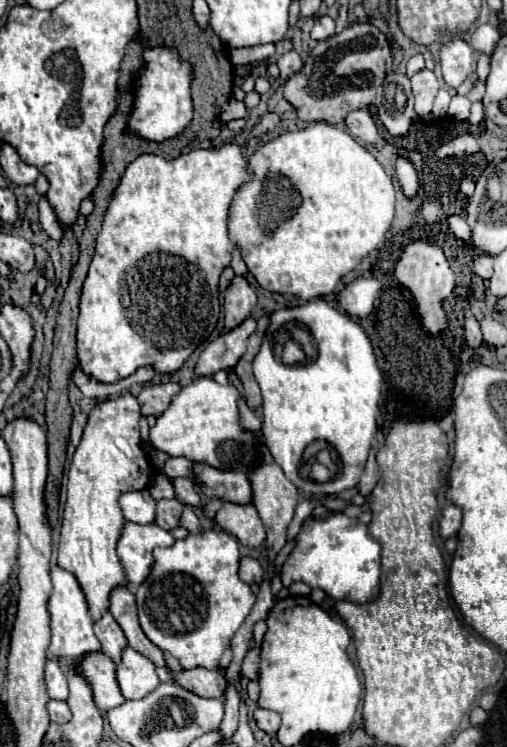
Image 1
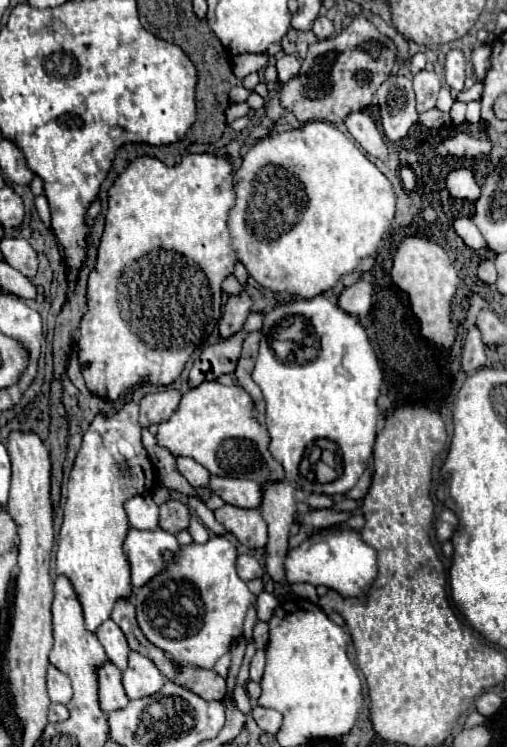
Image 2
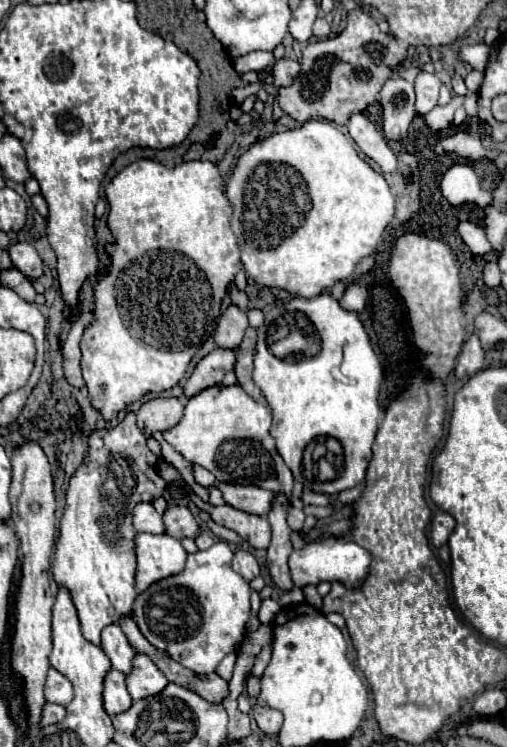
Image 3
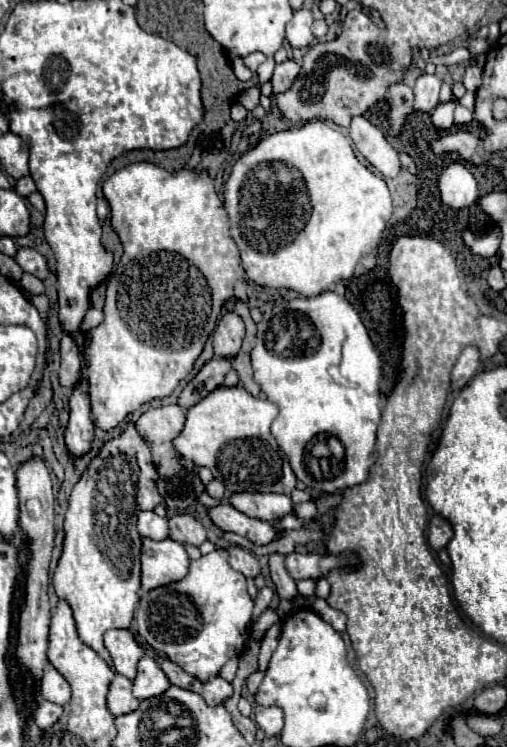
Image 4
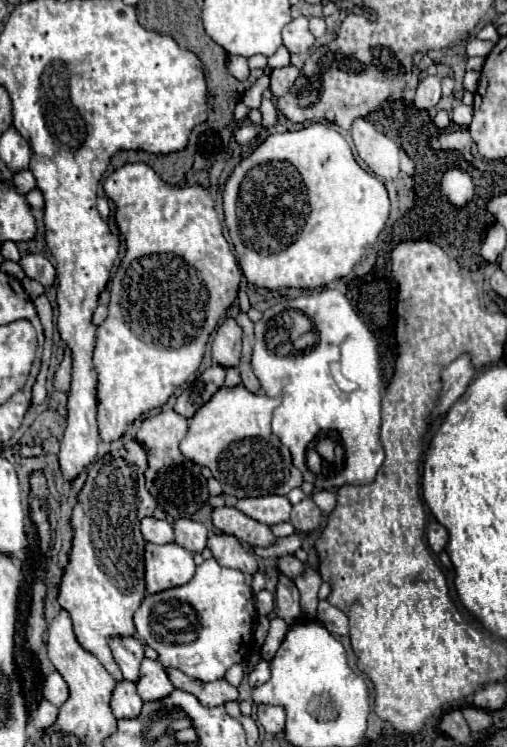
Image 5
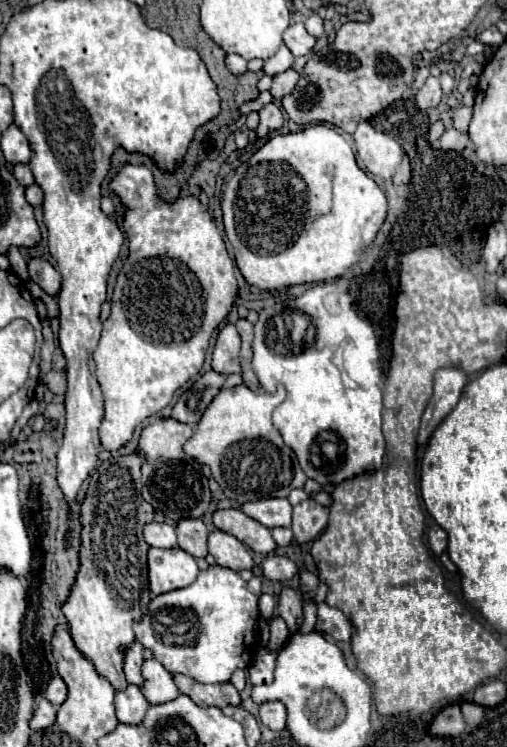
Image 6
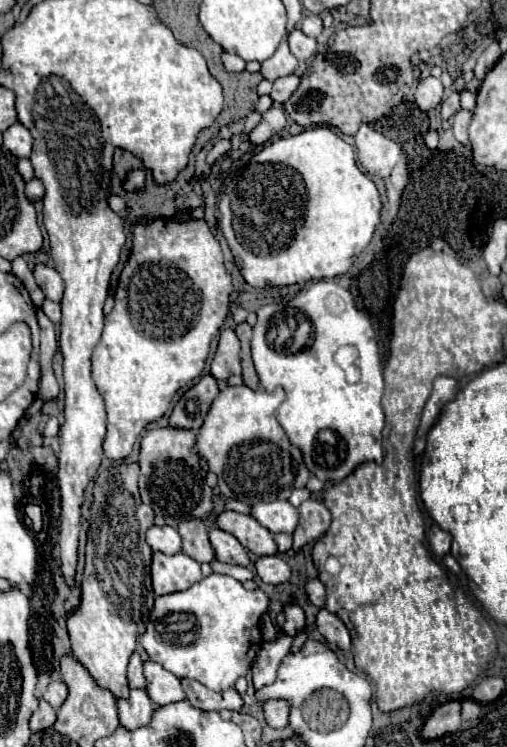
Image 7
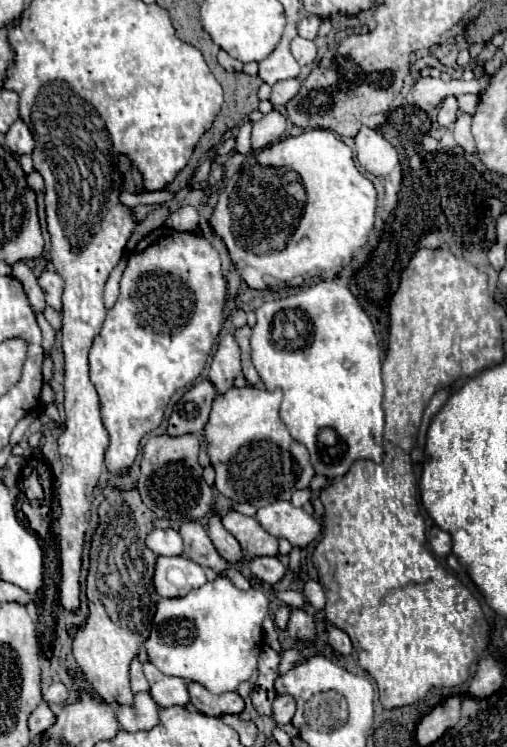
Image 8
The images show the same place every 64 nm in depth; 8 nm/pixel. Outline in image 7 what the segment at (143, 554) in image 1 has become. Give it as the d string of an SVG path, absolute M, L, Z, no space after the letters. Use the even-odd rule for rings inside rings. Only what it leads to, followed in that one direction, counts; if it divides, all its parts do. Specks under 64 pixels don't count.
M184 552L178 554L152 554L152 588L156 596L172 594L178 590L188 590L196 580L200 580L200 564L186 556Z

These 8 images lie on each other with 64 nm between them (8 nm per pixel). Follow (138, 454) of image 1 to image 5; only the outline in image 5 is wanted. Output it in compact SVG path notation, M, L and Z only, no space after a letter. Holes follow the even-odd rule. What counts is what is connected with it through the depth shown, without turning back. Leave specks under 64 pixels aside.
M136 440L126 442L120 450L114 450L106 454L102 460L96 460L88 466L88 478L78 492L76 504L72 508L70 524L74 530L72 548L68 554L68 564L62 572L60 584L58 584L58 602L62 608L70 612L70 618L74 622L76 638L80 640L82 648L88 648L102 664L108 668L114 680L122 680L120 668L116 668L112 650L108 648L110 636L134 636L136 628L132 622L134 612L140 608L144 600L144 538L140 536L140 520L144 516L150 516L158 502L152 498L152 494L146 488L144 472L148 470L148 458L142 444Z

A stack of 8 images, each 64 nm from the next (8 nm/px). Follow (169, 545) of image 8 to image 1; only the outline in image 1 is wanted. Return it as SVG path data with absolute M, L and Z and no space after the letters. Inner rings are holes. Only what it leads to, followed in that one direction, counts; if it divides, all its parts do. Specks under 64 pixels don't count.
M146 488L122 492L118 498L118 504L120 504L126 520L132 520L138 524L152 524L154 522L156 502Z

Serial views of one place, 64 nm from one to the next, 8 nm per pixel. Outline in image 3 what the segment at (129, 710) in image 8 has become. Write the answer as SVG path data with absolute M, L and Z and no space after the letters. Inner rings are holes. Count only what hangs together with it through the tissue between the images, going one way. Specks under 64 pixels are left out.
M110 668L106 678L104 678L104 694L102 694L102 700L104 700L104 710L114 716L114 714L120 714L120 712L126 712L130 706L132 706L132 698L128 696L128 690L126 690L126 684L124 684L124 674Z

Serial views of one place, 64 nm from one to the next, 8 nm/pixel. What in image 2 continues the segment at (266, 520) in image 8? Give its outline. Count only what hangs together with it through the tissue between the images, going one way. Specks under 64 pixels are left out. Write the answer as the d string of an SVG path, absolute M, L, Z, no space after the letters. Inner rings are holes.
M210 474L208 488L218 494L226 504L238 508L258 508L260 506L260 484L248 478L230 478L230 476L214 476Z

